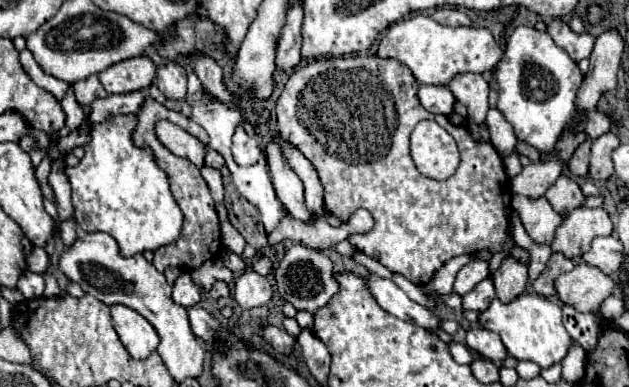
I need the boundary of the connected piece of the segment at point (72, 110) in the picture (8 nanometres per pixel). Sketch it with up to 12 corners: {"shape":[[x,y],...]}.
{"shape":[[72,85],[60,103],[66,114],[62,129],[52,139],[68,135],[85,119]]}

